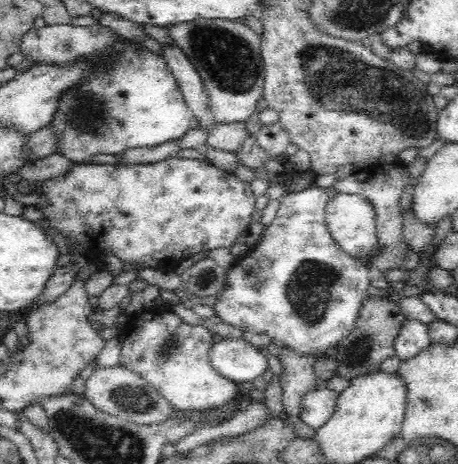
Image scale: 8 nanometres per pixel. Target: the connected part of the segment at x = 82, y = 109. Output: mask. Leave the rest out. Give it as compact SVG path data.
M146 48L141 51L126 50L116 62L102 66L88 82L73 90L61 96L61 104L49 126L58 139L58 153L76 163L95 154L119 155L128 149L152 148L170 140L179 140L192 124L193 115L186 106L173 72L162 57Z

